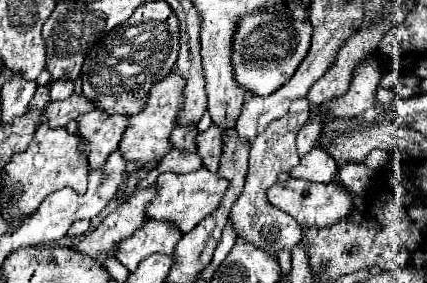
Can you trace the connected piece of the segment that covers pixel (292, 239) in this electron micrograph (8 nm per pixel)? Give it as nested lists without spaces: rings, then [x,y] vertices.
[[[297,99],[297,103],[291,103],[291,109],[283,119],[273,121],[261,135],[257,135],[257,139],[251,145],[249,171],[247,171],[243,193],[231,207],[231,215],[229,215],[229,221],[237,237],[245,239],[257,249],[265,249],[269,255],[275,255],[275,259],[279,251],[287,249],[291,253],[297,247],[297,243],[301,241],[301,227],[297,225],[295,219],[289,219],[289,215],[277,211],[275,207],[269,207],[269,203],[265,203],[265,191],[277,181],[277,175],[281,171],[289,171],[299,163],[295,135],[307,123],[309,113],[311,109],[309,109],[307,99]]]

